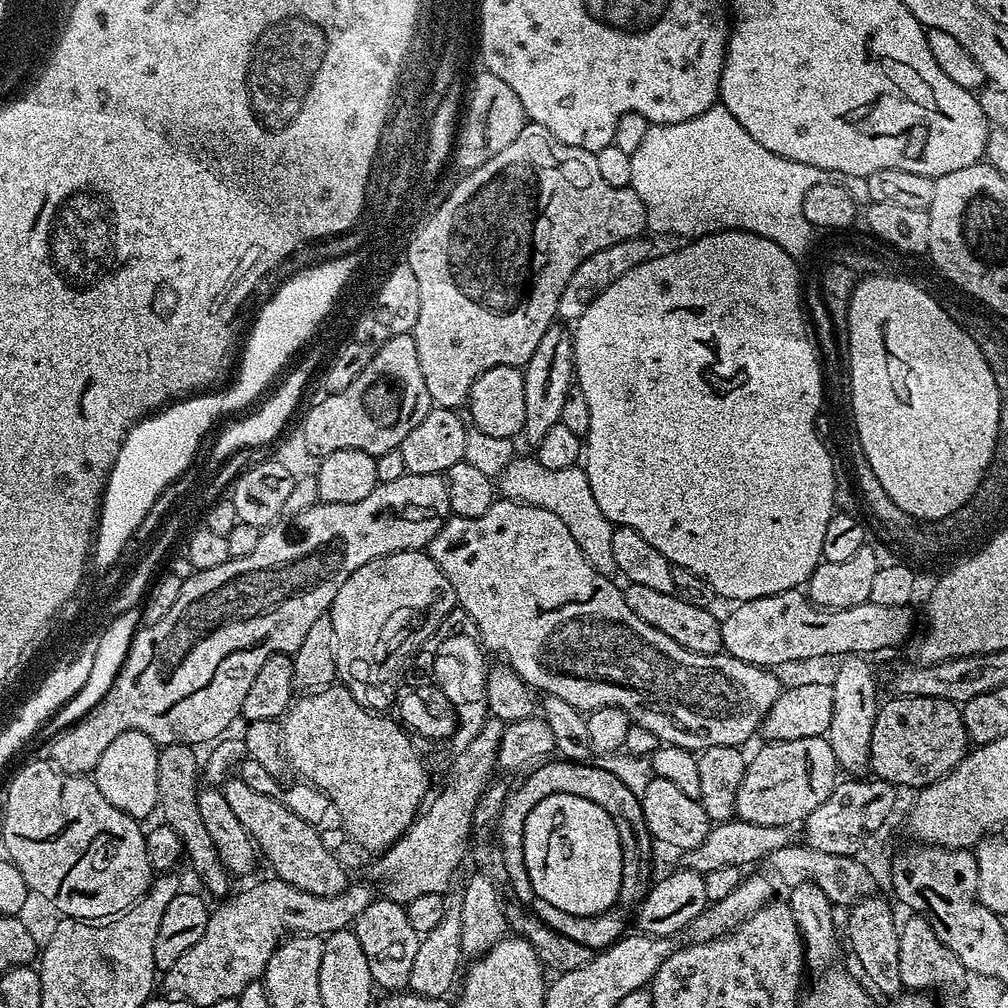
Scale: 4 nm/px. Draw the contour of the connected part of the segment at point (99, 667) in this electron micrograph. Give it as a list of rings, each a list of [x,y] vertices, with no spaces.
[[[135,608],[115,615],[107,623],[105,630],[99,636],[98,647],[96,648],[96,654],[94,655],[90,675],[88,675],[86,683],[72,699],[67,701],[47,722],[39,727],[32,739],[27,741],[24,747],[26,752],[34,752],[42,744],[47,745],[61,730],[72,727],[106,696],[110,686],[113,685],[114,678],[120,673],[125,658],[128,657],[129,648],[132,645],[133,638],[136,636],[141,620],[141,611]]]

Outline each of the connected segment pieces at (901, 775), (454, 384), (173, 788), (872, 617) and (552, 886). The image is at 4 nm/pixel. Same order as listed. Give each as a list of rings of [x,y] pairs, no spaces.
[[[897,695],[896,700],[888,700],[879,705],[874,722],[874,734],[870,738],[871,775],[885,780],[901,789],[919,790],[928,784],[938,782],[947,772],[954,770],[970,751],[968,731],[964,725],[964,713],[957,705],[942,698]]]
[[[531,122],[525,123],[522,134],[518,134],[518,138],[514,138],[514,142],[506,146],[506,150],[494,154],[490,162],[482,162],[482,166],[461,175],[458,181],[460,188],[451,187],[448,192],[451,199],[441,209],[440,215],[436,216],[436,220],[420,235],[414,234],[407,261],[410,270],[414,270],[414,278],[418,278],[420,313],[411,334],[418,346],[422,378],[426,378],[426,390],[430,390],[433,405],[453,410],[467,405],[474,382],[486,370],[494,366],[523,366],[528,363],[530,354],[534,354],[538,342],[542,342],[542,334],[546,334],[546,330],[557,319],[558,302],[562,298],[562,290],[566,290],[566,282],[570,282],[570,274],[574,274],[574,270],[578,270],[578,266],[582,266],[582,262],[590,258],[590,254],[598,254],[598,250],[606,250],[618,242],[626,242],[648,228],[648,211],[642,198],[638,198],[631,186],[615,188],[608,185],[598,170],[595,152],[587,152],[578,146],[566,146],[566,142],[558,142],[558,138],[550,134],[550,130]]]
[[[169,744],[159,751],[158,758],[158,787],[157,809],[163,823],[168,824],[178,834],[183,842],[186,860],[189,867],[201,878],[203,889],[212,893],[216,898],[225,897],[228,893],[228,880],[230,874],[225,871],[218,858],[214,842],[210,839],[210,834],[206,831],[206,826],[202,826],[201,812],[197,809],[197,793],[200,789],[200,762],[197,752],[191,745]]]
[[[791,588],[753,600],[742,600],[728,617],[720,620],[722,649],[727,655],[747,664],[758,664],[769,670],[775,664],[792,664],[795,660],[816,660],[819,656],[843,658],[849,654],[869,654],[883,648],[896,648],[908,640],[912,632],[912,608],[908,606],[878,606],[874,603],[859,604],[849,608],[822,608],[812,603],[800,588]]]
[[[550,794],[550,798],[542,798],[542,802],[530,810],[524,827],[524,857],[533,897],[546,899],[558,910],[574,915],[598,915],[611,909],[616,901],[623,866],[617,821],[602,810],[602,806],[584,796]]]

